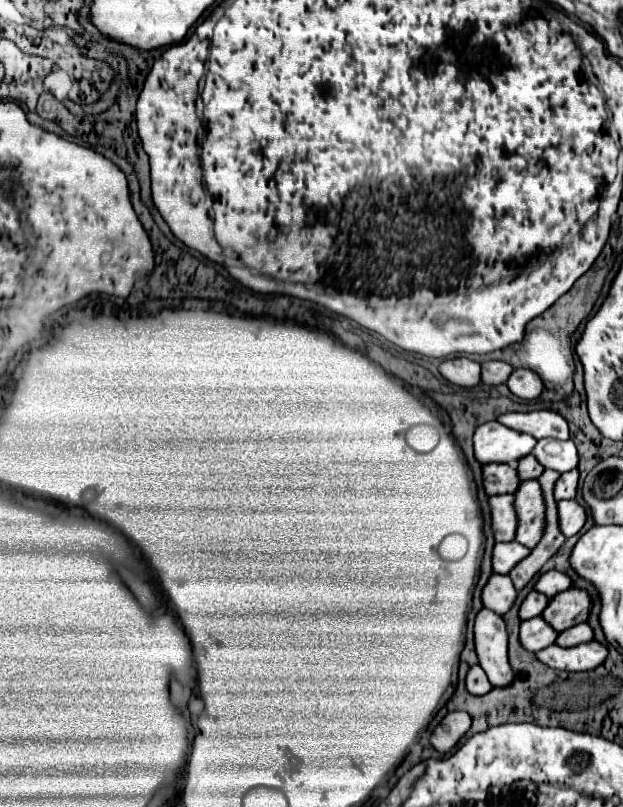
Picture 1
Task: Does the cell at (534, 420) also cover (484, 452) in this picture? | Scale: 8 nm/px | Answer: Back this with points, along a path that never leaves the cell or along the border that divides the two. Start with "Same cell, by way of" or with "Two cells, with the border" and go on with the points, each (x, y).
Two cells, with the border (497, 420), (499, 421), (499, 423), (505, 425), (505, 427), (509, 427), (509, 429), (514, 429), (515, 431), (532, 435), (535, 439), (538, 440)

